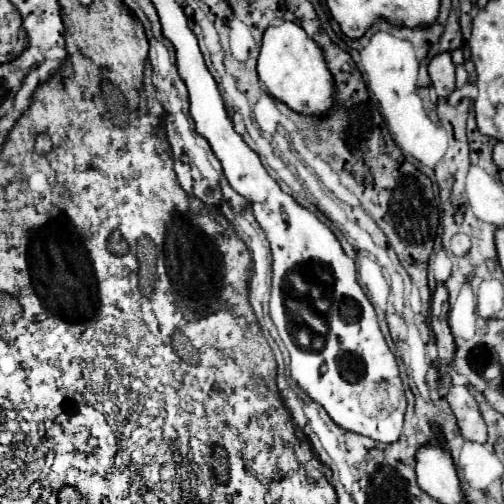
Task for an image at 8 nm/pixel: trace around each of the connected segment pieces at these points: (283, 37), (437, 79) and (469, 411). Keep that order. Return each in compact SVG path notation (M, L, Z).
M292 21L274 23L264 31L258 55L258 77L264 81L266 91L272 97L296 113L320 115L320 119L324 119L324 115L328 115L328 111L336 105L336 85L332 83L332 73L328 71L328 63L324 63L320 45Z
M438 53L432 57L428 73L438 97L448 97L454 91L454 63L450 53Z
M452 385L448 391L448 403L458 419L458 427L468 441L476 443L486 443L488 433L486 433L486 423L480 415L476 399L470 395L468 387L462 385Z

